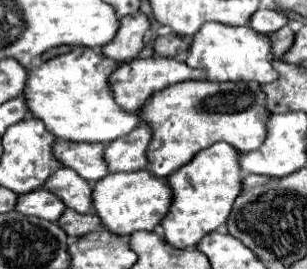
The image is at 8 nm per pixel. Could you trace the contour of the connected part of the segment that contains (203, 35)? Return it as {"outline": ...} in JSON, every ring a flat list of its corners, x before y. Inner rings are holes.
{"outline":[[206,22,202,26,190,44,190,52,186,58,186,64,190,68,206,70,208,82,258,82,268,84,278,78,278,72,272,68,272,50,270,50,270,38,256,34,250,26,224,26,216,22]]}

